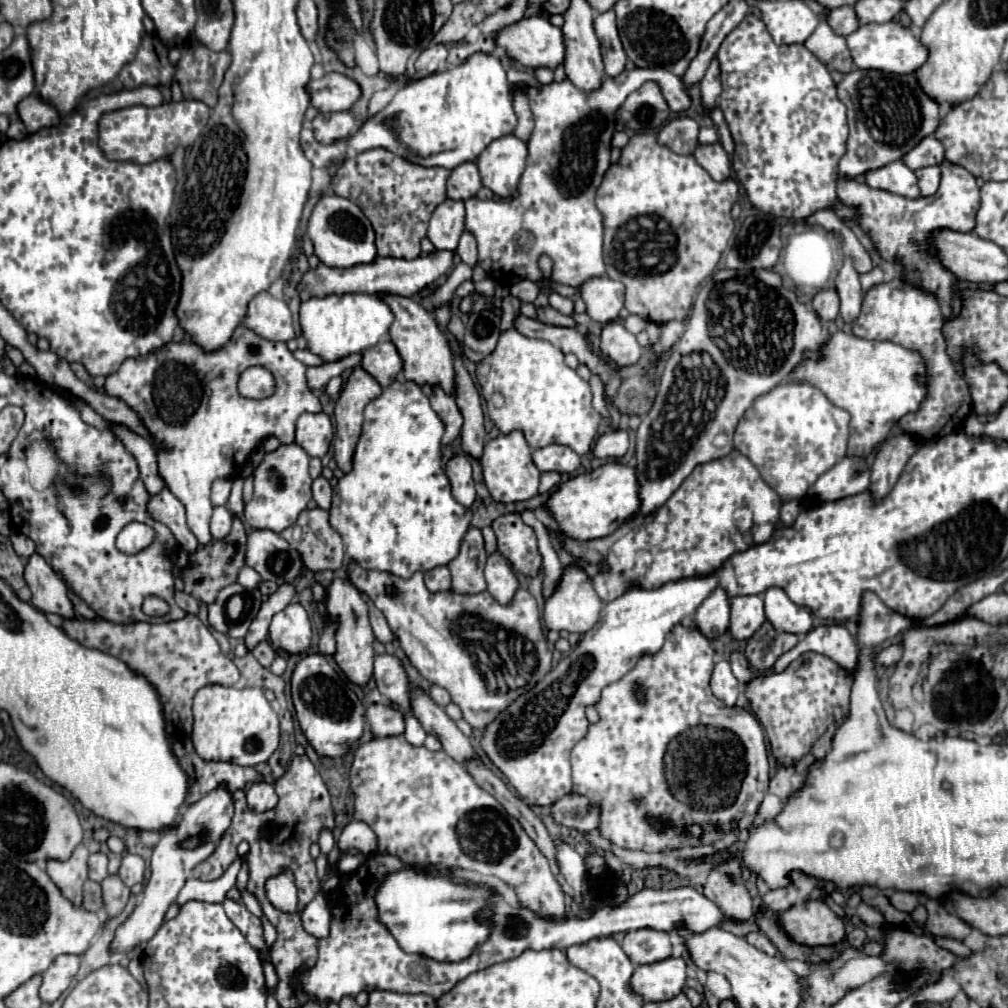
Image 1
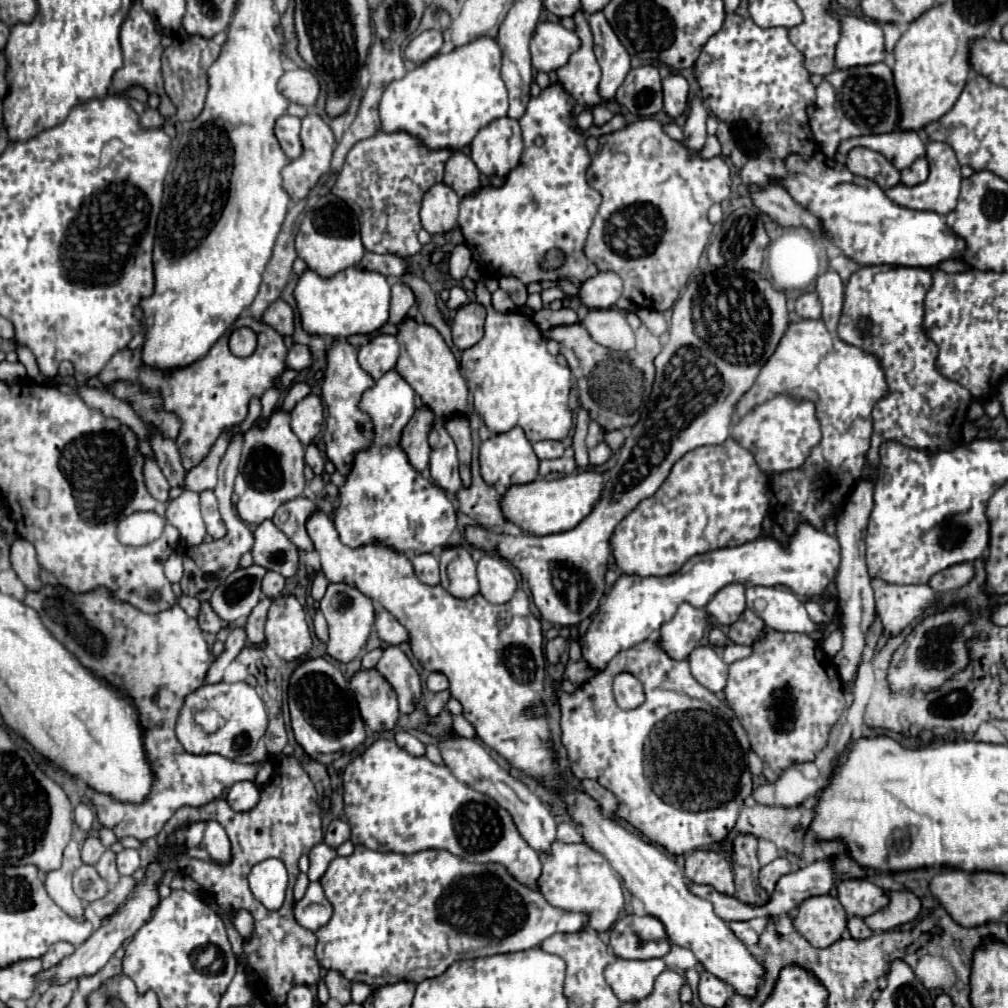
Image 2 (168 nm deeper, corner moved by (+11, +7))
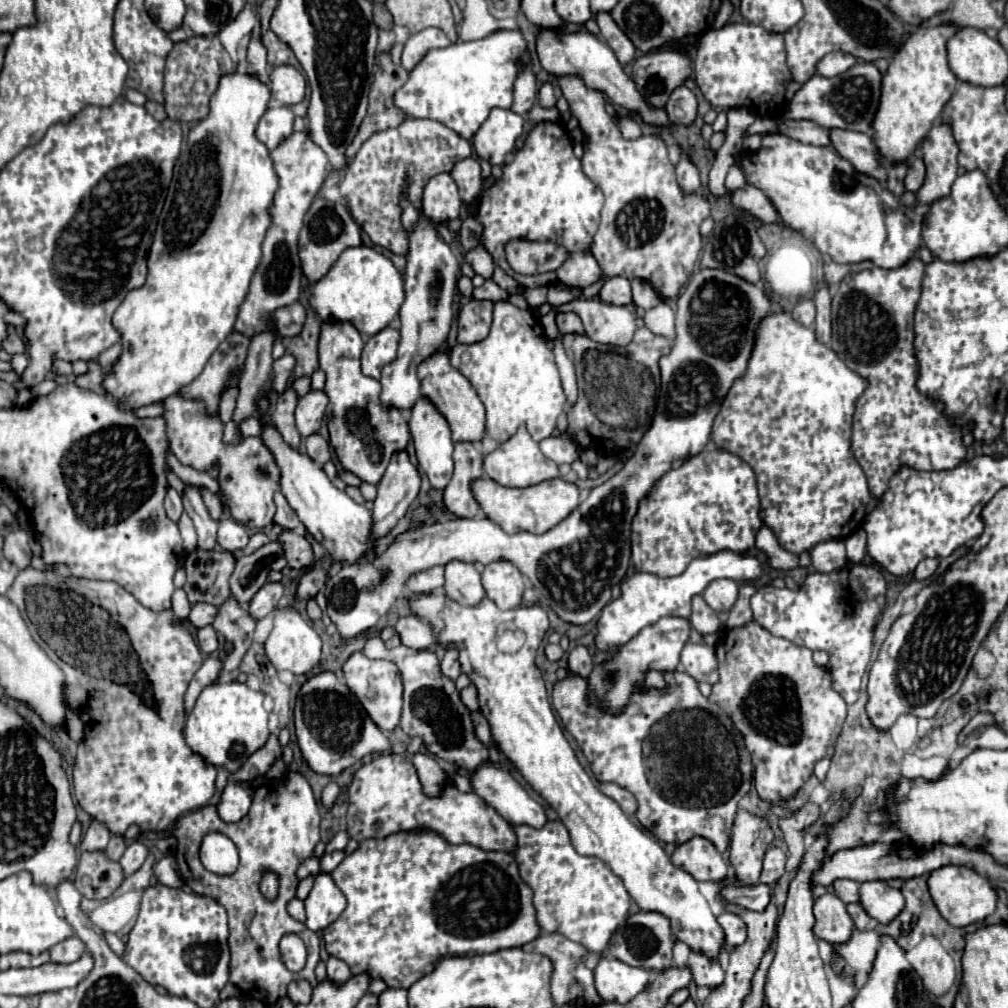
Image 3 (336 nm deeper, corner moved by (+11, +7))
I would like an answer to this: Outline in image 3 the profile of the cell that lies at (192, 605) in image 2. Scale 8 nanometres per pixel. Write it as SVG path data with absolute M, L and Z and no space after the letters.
M193 604L189 612L189 620L195 628L203 628L215 620L215 614L217 614L217 608L211 604Z

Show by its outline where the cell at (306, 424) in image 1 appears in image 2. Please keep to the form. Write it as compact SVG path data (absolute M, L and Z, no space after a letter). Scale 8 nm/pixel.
M309 394L291 412L291 428L301 440L303 446L311 444L311 440L319 434L323 424L323 402L319 396Z

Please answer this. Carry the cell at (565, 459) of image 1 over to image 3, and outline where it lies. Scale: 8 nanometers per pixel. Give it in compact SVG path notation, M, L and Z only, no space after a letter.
M549 436L541 440L539 448L547 458L551 458L557 464L563 464L563 462L571 464L573 460L579 458L579 448L573 442L565 442L561 436Z

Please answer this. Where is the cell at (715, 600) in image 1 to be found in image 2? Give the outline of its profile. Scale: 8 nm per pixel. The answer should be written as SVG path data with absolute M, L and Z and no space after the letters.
M681 604L677 614L659 628L657 644L663 648L669 658L685 660L689 652L699 646L705 630L707 630L707 612L705 608L693 608L689 604Z

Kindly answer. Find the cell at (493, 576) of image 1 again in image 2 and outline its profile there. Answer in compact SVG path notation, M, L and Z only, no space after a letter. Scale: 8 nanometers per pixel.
M483 556L477 564L481 596L491 604L505 604L517 590L513 570L497 556Z

